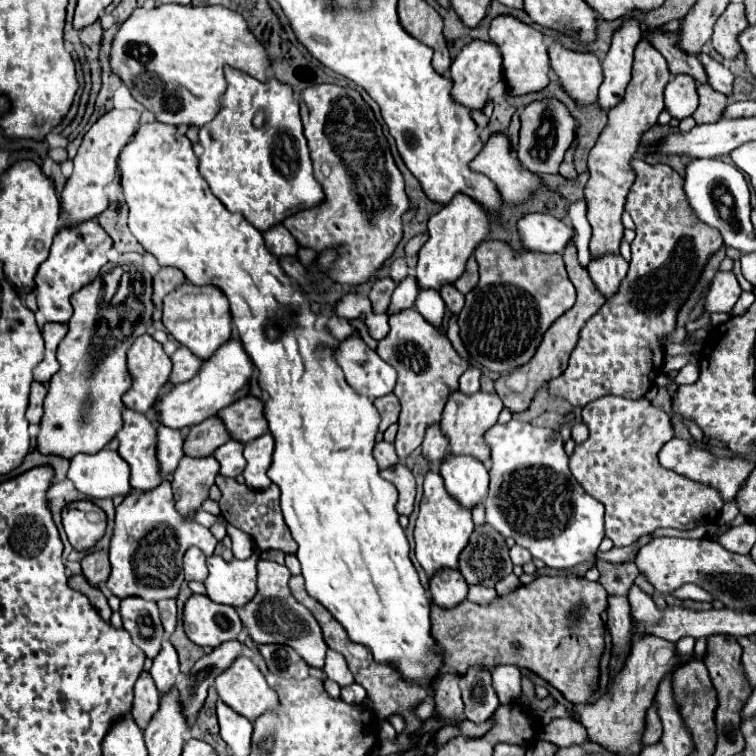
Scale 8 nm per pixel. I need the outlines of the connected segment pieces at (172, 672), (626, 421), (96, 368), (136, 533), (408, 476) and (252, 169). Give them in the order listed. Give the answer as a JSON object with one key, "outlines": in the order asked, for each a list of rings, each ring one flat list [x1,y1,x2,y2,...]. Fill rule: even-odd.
{"outlines":[[[164,641,158,657,154,659,152,667,150,667,150,675,158,687,160,693,166,693,178,677,180,669,178,669,178,653,174,649,174,645,170,641]],[[608,395,588,403,582,409,582,419,590,429,590,437,584,443,576,445,570,457,570,471,576,477,576,481,582,485,582,489,606,507,606,513,604,513,606,537,612,539,614,545,618,547,630,545,638,537,648,535,660,527,694,529,698,525,718,521,720,511,724,507,724,499,716,495,716,489,710,489,710,485,700,485,698,481,688,481,688,477,672,473,660,467,658,463,658,451,668,439,675,436,668,413,664,413,662,409,656,409,644,397,632,401,632,399]],[[112,265,104,267,100,271,100,275,86,287,82,287,80,291,76,291,72,295,72,307,74,307,74,315,68,321,68,333,66,337,60,341,58,345,58,353,56,359,60,363,60,371,50,379,48,383,48,395,44,401,44,417,42,417,42,425,40,425,40,433,38,433,38,447,42,453,56,453,62,457,74,457,76,453,96,453,102,447,106,447,106,443,118,433,118,429,122,427,122,395,130,389,132,383,132,375,128,373,128,349,132,347,132,341,140,335,146,333,146,325,152,319,152,313,146,309,146,313,140,317,142,323,134,321,134,325,130,327,132,331,124,337,124,339,110,339,106,331,102,331,102,297,104,297,104,275,110,271]],[[164,479,156,489,150,491,130,489,124,501,116,507,116,525,110,543,112,573,106,585,120,599,128,595,138,595,148,601,176,597,184,581,182,557,186,549,196,545,206,555,212,555,216,543,218,541,210,533,210,529,194,521,194,513,182,515,176,509,176,501,170,491,170,481]],[[398,463,392,469,380,471,380,475,386,481,394,483,394,487,398,489,398,503,396,503,398,513,410,515,414,507,414,497,416,497,416,481,414,481,412,471,404,463]],[[228,65,224,73,228,89,220,97,220,111,208,125,200,127,200,145,204,153,200,155,198,169,208,181,212,193,226,205,228,211,240,211,256,229,266,231,274,223,282,221,296,207,300,211,318,205,320,201,324,201,324,193,320,183,312,175,312,163,302,129,300,107,294,99,292,87,280,83,278,79,270,79,268,83,256,81,248,73,240,73,238,69,232,69]]]}

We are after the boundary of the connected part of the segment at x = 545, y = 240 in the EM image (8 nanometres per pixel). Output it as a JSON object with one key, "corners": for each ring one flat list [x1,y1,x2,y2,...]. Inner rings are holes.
{"corners":[[530,213,518,221,518,235,528,251,562,253,564,245,574,237,574,227,548,213]]}

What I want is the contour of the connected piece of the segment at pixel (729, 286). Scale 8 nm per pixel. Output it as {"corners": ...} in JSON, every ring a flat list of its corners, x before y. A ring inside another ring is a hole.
{"corners":[[718,271,708,289,704,309,710,313,730,311,734,307,734,303,738,301,740,293,742,293,742,289,740,289,740,283,738,283,734,271,728,271,728,273]]}

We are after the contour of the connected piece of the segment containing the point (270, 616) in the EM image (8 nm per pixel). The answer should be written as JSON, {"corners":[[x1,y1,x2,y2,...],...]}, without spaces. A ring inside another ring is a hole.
{"corners":[[258,561,258,593,250,603,238,609,240,619,256,645,262,643,290,645,300,653,300,657,310,667,324,667,324,655,328,647,322,639,322,631,312,613,292,597,288,589,288,579,290,571,286,569,286,565,278,565,276,561]]}

